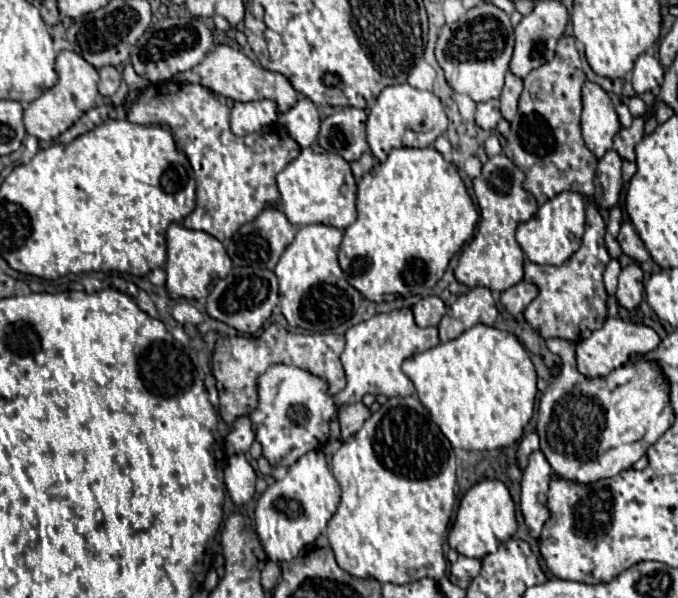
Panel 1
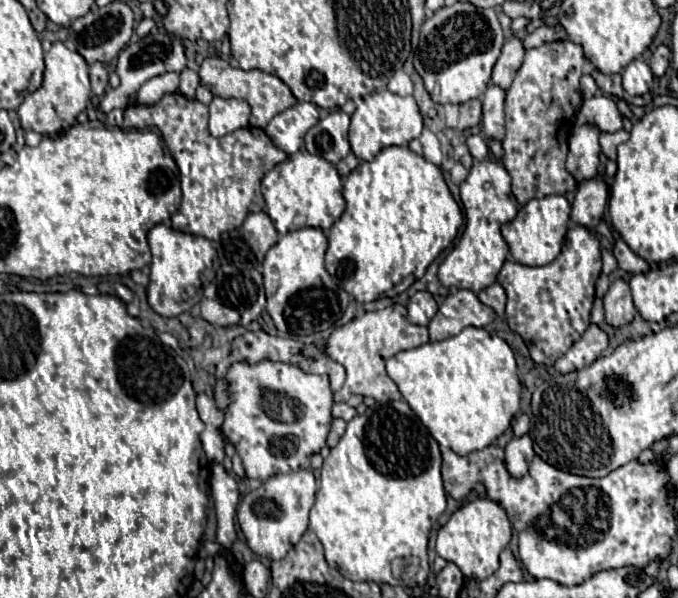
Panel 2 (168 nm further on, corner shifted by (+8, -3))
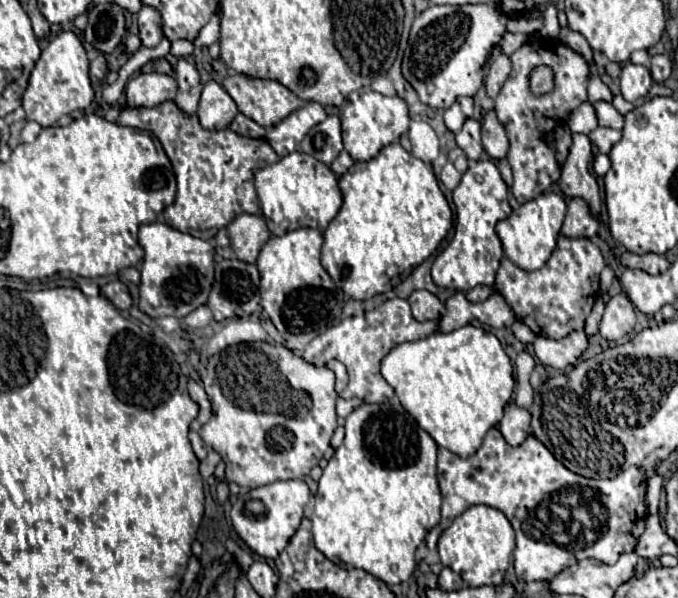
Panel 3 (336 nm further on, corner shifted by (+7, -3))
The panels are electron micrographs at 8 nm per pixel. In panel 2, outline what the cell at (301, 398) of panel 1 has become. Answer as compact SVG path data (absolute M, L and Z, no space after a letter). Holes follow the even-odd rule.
M234 363L226 375L228 391L232 395L232 405L224 411L222 431L230 443L234 443L238 455L242 457L246 475L250 479L266 481L276 473L290 473L300 467L310 465L310 455L318 453L326 445L326 437L332 425L332 391L328 385L328 375L310 375L298 367L286 363Z

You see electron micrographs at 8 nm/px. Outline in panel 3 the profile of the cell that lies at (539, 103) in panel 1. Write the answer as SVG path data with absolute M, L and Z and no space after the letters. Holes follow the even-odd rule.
M529 39L521 45L511 57L511 75L503 83L497 99L495 113L503 123L511 149L507 153L507 161L513 169L513 187L511 193L519 203L527 203L535 199L543 191L551 187L561 175L561 167L555 161L553 149L547 145L543 135L557 127L559 120L566 121L571 112L583 101L587 101L587 83L589 83L589 67L583 55L575 53L561 41L543 41ZM537 65L549 65L555 71L555 91L547 95L533 95L529 91L529 71Z

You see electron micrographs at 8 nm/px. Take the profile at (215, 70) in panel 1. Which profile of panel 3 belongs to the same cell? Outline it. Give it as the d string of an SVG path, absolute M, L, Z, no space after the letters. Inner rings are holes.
M245 75L227 77L223 87L237 103L239 111L263 127L281 123L293 111L307 103L293 95L285 85L269 79L251 79Z

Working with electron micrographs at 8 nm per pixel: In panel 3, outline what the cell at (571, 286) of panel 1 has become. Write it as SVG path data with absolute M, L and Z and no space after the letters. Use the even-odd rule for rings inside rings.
M557 239L557 247L547 259L547 263L537 271L523 271L517 265L513 265L507 257L501 259L501 267L497 269L497 281L495 289L505 297L505 301L513 307L513 313L519 321L523 321L535 335L545 335L549 339L563 339L571 331L581 331L585 325L587 315L591 313L591 307L597 299L599 291L599 273L603 271L605 261L597 245L593 245L589 239Z

